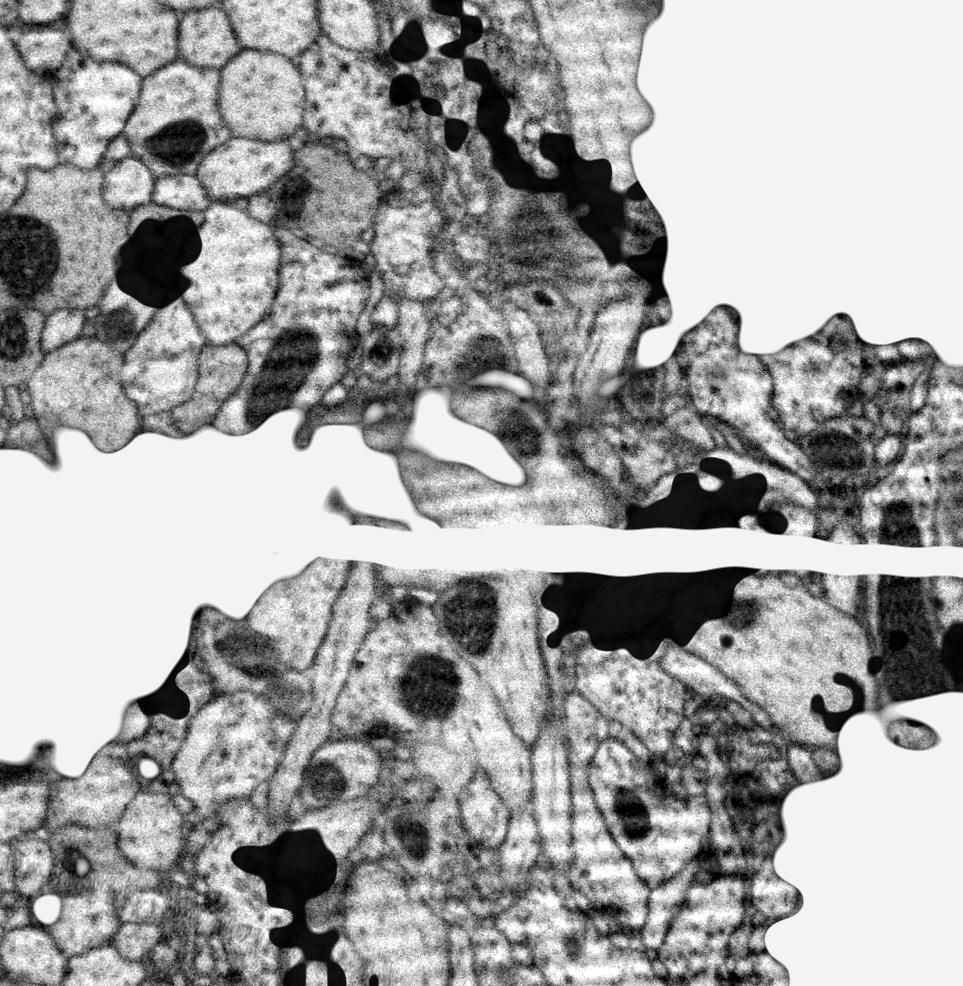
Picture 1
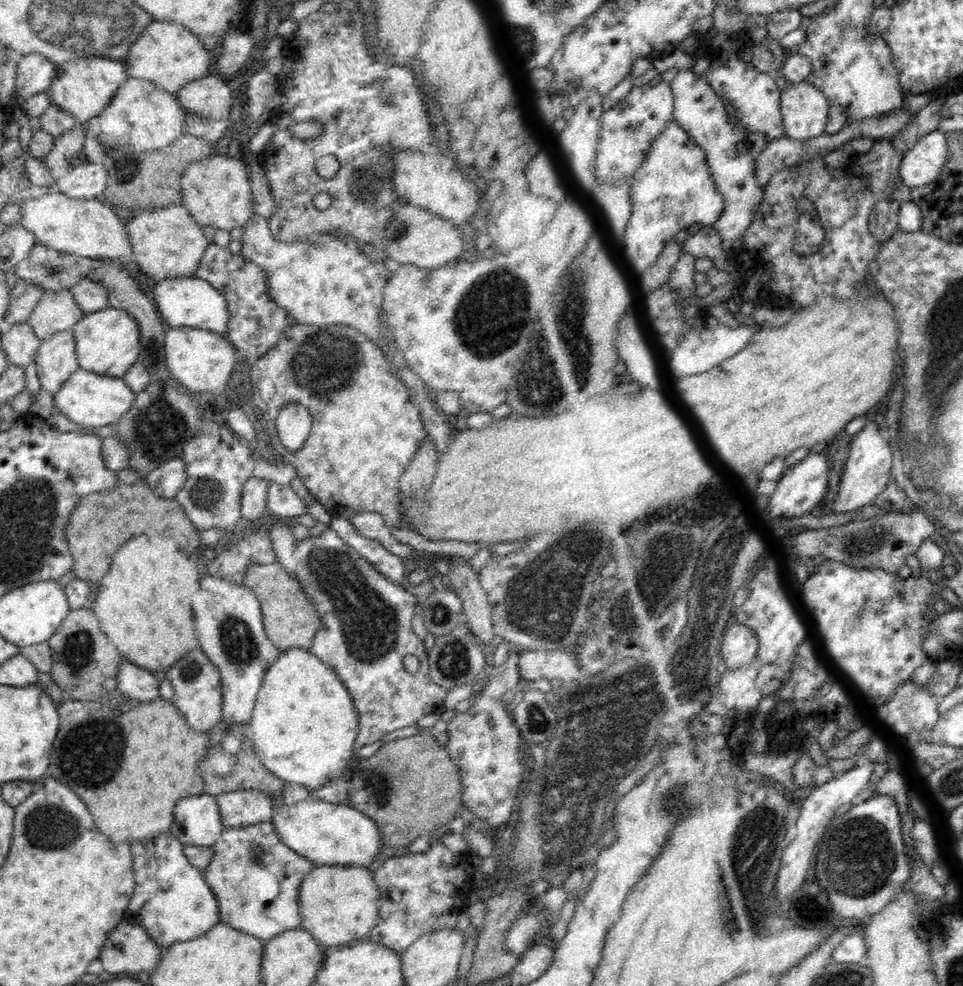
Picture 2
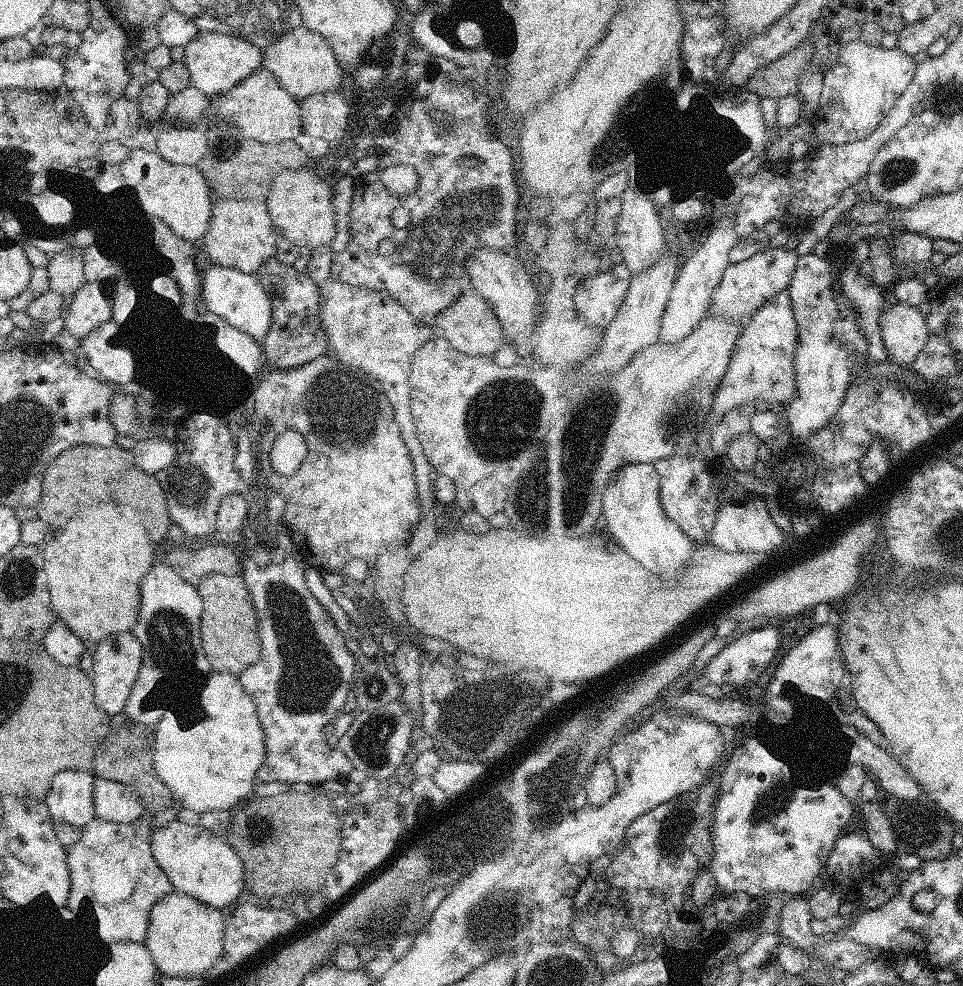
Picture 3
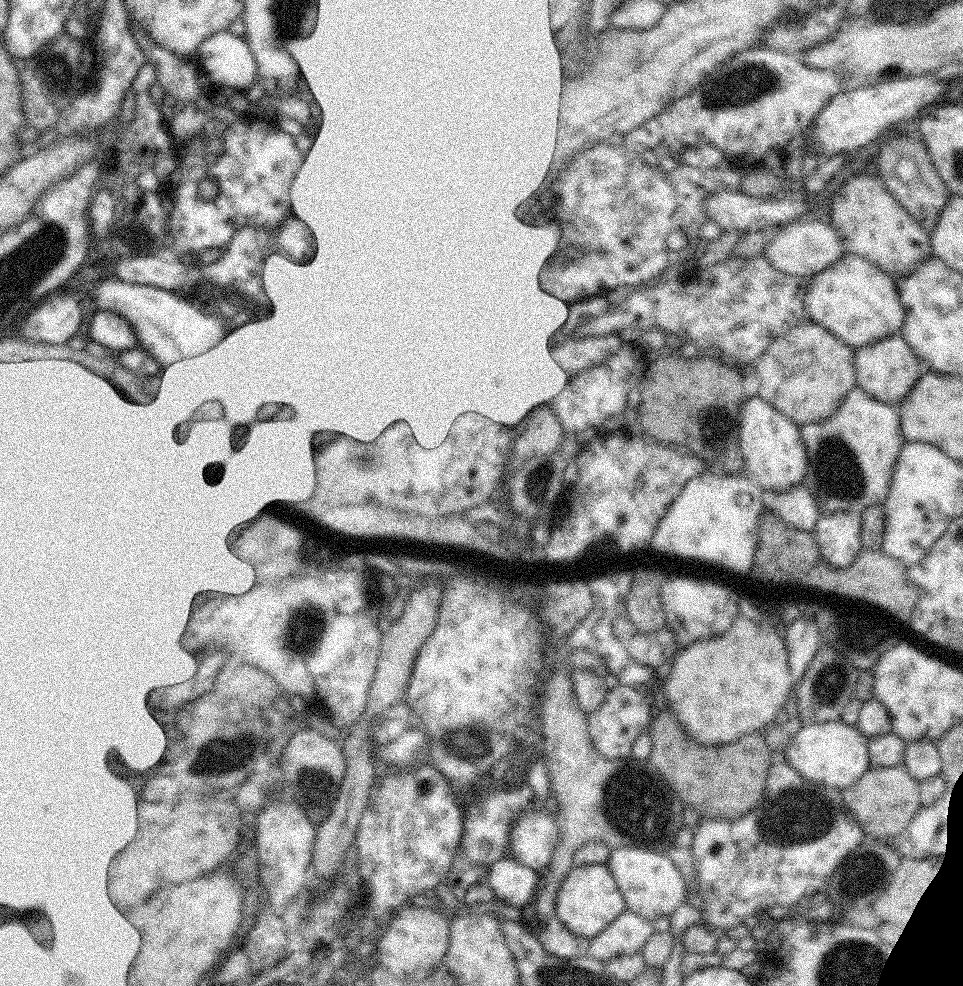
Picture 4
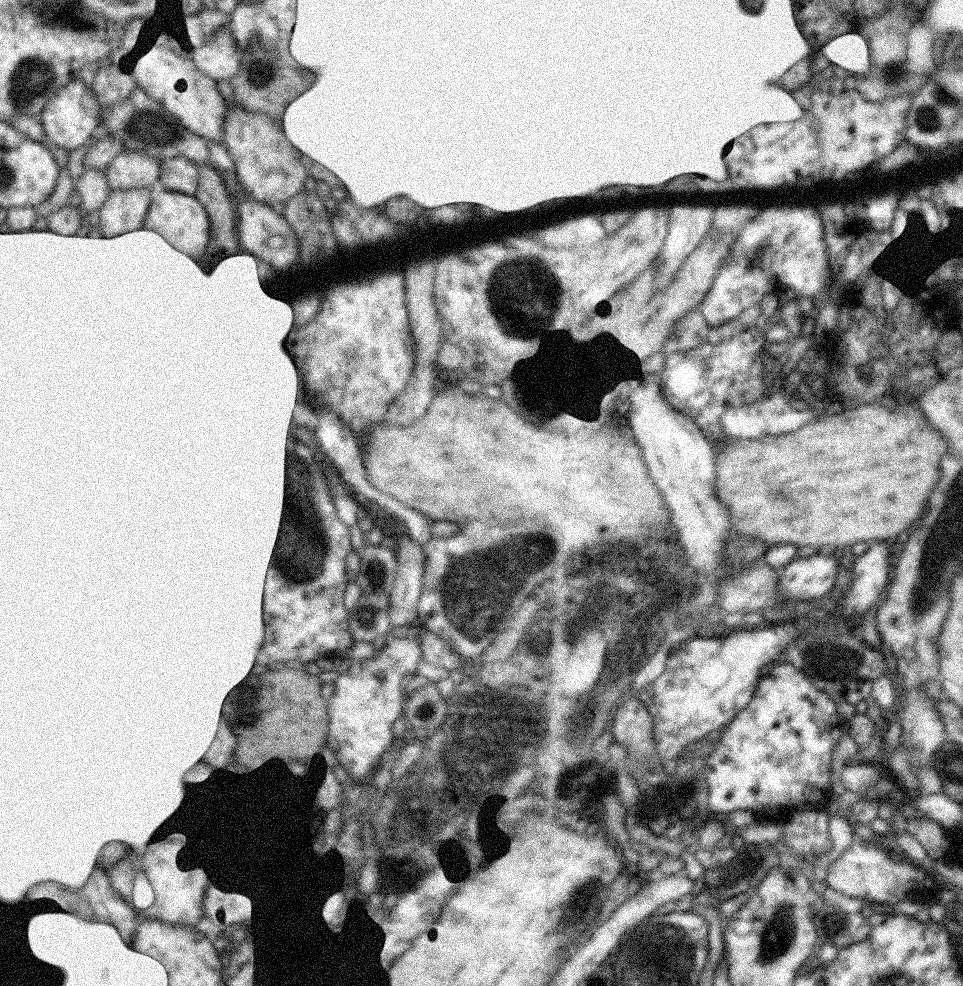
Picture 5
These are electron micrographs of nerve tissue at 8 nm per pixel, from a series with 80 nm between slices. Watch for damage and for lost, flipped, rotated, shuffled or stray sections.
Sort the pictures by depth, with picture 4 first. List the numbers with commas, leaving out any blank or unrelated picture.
4, 1, 5, 2, 3

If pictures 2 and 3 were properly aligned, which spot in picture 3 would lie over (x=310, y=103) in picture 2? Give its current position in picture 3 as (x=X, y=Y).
(x=405, y=153)

